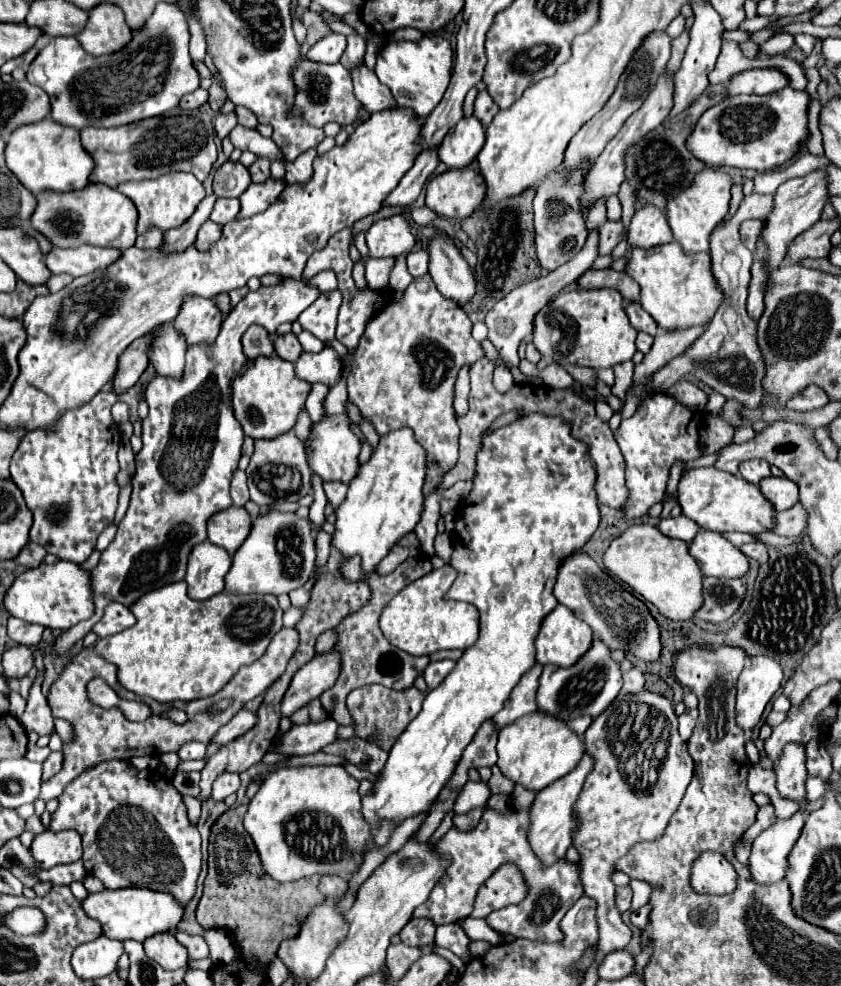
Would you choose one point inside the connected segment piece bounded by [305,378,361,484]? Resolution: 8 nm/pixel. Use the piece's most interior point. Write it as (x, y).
(332, 448)

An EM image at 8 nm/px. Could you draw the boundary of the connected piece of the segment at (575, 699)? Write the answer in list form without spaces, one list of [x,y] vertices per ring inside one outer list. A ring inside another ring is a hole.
[[[593,640],[591,650],[587,656],[579,660],[579,664],[571,668],[555,668],[553,664],[543,666],[543,672],[539,676],[539,688],[535,696],[537,712],[549,714],[561,722],[569,722],[579,716],[591,716],[597,718],[599,712],[603,712],[619,694],[621,690],[621,672],[619,664],[609,658],[609,648],[601,640]]]

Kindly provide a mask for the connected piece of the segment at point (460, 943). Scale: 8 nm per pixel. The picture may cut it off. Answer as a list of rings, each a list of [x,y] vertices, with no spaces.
[[[443,924],[443,926],[437,926],[435,946],[441,946],[441,948],[451,950],[465,964],[473,960],[471,958],[471,952],[469,952],[469,944],[471,944],[471,938],[467,936],[467,932],[459,924]]]

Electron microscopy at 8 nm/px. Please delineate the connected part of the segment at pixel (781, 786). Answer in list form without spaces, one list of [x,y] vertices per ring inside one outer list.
[[[787,744],[787,750],[783,750],[783,756],[773,770],[777,774],[777,790],[781,798],[793,800],[799,806],[807,802],[805,748],[801,744]]]

